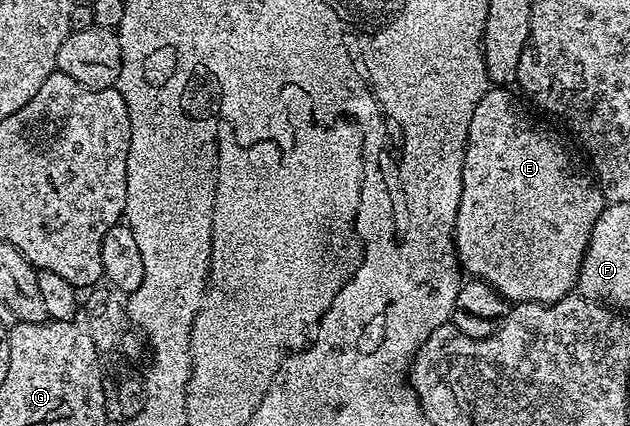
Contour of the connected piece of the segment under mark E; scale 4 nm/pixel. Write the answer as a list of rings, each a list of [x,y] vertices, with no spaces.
[[[489,88],[477,100],[477,108],[473,108],[473,120],[469,120],[469,136],[465,148],[465,164],[461,172],[461,204],[457,208],[457,220],[455,221],[455,250],[459,256],[460,267],[467,270],[472,279],[480,282],[488,282],[493,289],[506,298],[508,303],[520,302],[556,302],[566,298],[576,289],[579,269],[582,266],[586,248],[590,243],[591,233],[598,217],[601,216],[605,199],[598,182],[586,169],[579,167],[577,159],[571,155],[571,150],[551,130],[538,126],[525,111],[519,107],[517,99],[511,95],[512,91],[507,88]]]

